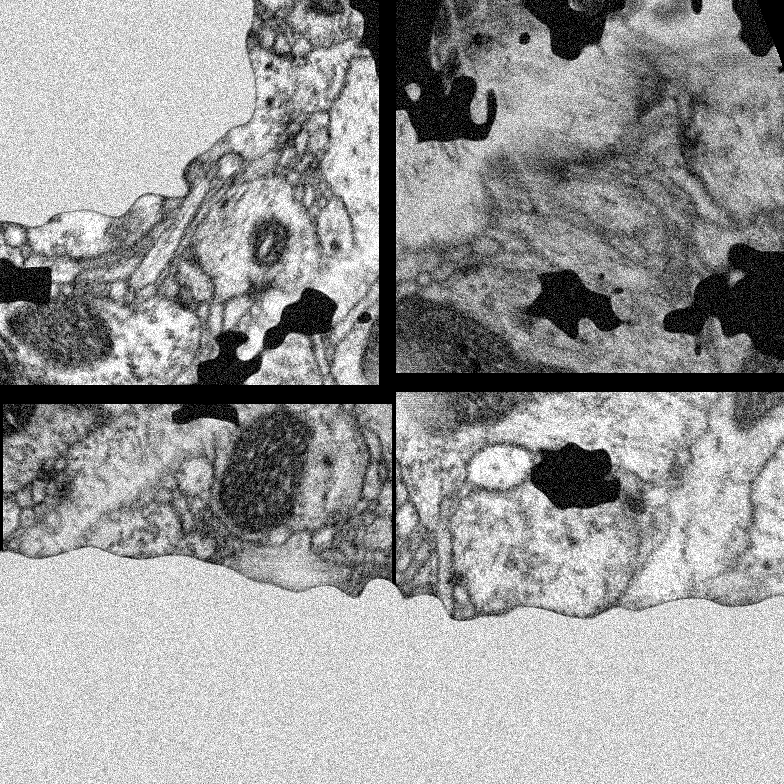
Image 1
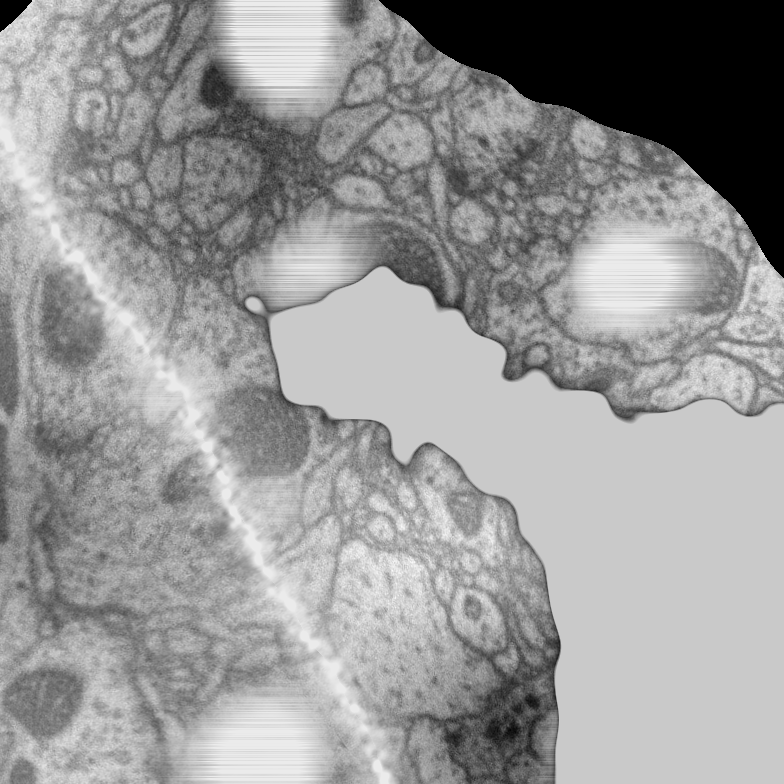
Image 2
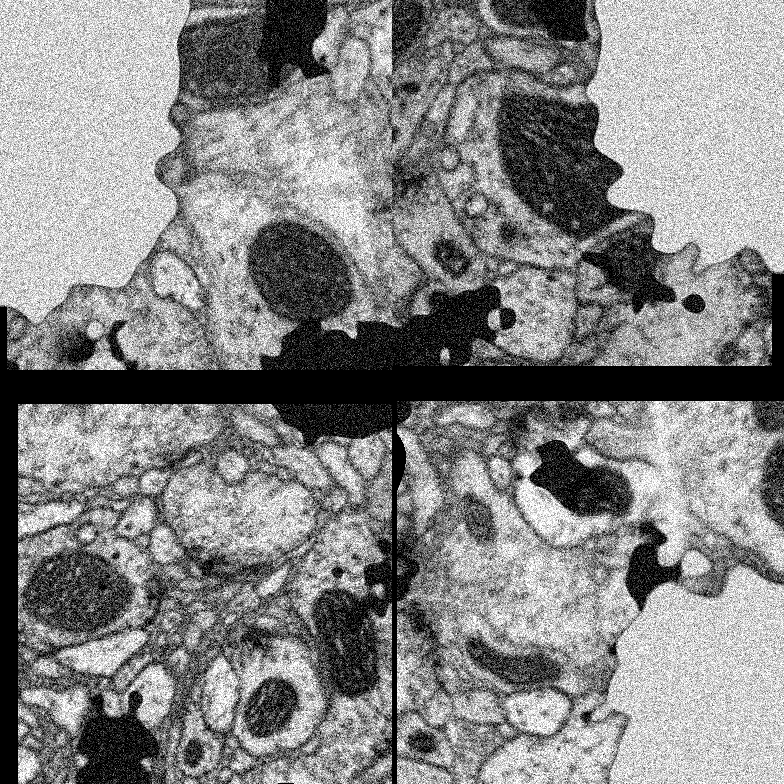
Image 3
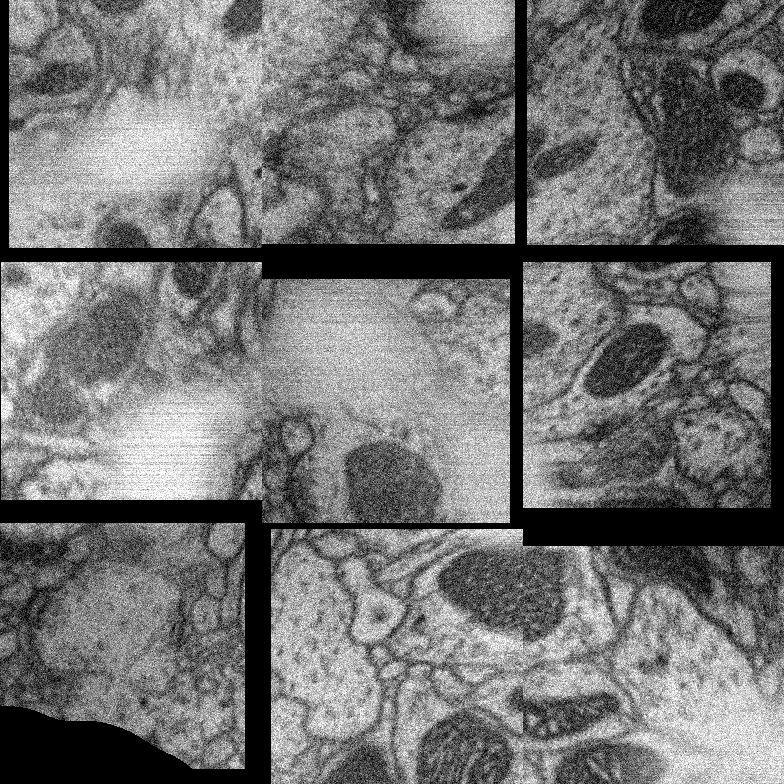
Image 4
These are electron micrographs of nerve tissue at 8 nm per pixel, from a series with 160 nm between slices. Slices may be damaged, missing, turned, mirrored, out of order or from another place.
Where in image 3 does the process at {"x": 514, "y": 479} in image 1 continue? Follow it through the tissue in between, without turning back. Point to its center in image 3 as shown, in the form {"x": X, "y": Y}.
{"x": 170, "y": 275}

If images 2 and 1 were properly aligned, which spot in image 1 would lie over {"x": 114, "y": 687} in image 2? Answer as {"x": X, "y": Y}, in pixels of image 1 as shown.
{"x": 696, "y": 228}

